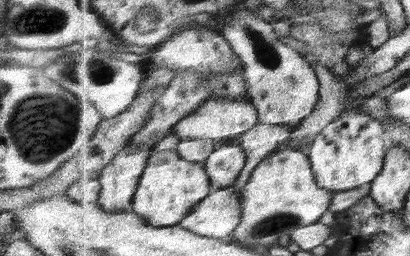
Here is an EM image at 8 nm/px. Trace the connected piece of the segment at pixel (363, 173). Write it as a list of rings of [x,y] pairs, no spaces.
[[[347,109],[344,114],[319,134],[319,137],[310,147],[308,156],[312,159],[313,170],[317,176],[318,184],[321,187],[335,192],[345,192],[355,190],[364,185],[372,185],[380,178],[388,153],[391,150],[387,126],[382,120],[373,118],[371,114],[366,114],[361,109]]]

